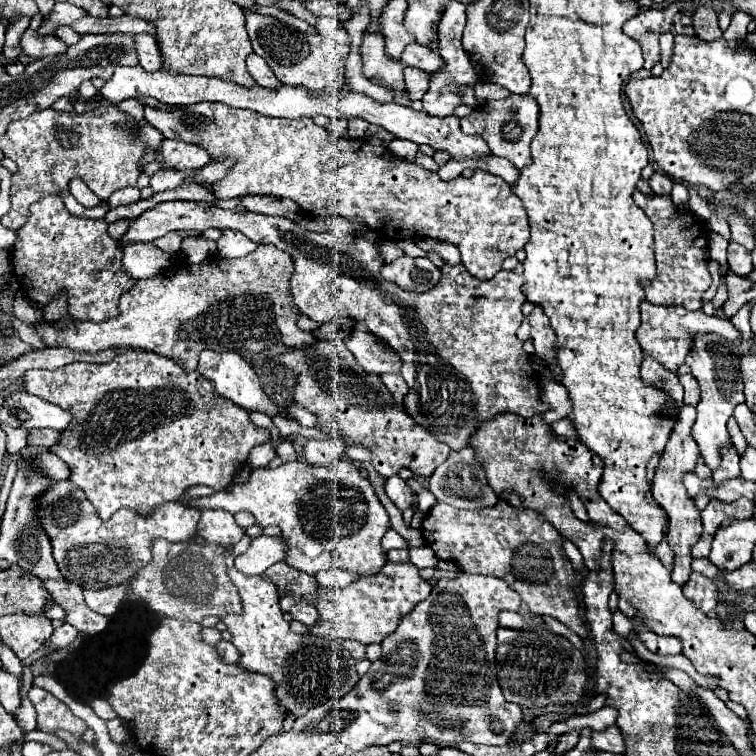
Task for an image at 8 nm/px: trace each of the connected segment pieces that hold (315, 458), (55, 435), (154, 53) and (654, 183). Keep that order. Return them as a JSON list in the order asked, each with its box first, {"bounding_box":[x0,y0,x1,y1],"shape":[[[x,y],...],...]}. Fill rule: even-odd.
[{"bounding_box":[303,438,345,466],"shape":[[[339,438],[309,440],[303,448],[303,456],[311,466],[329,466],[331,462],[345,456],[345,448]]]},{"bounding_box":[27,428,59,448],"shape":[[[33,428],[29,430],[27,442],[31,446],[39,446],[39,448],[51,448],[55,442],[59,440],[59,432],[57,430],[41,430],[41,428]]]},{"bounding_box":[135,34,161,72],"shape":[[[135,34],[135,52],[139,56],[139,64],[147,72],[155,72],[161,68],[159,62],[159,44],[151,34]]]},{"bounding_box":[649,172,673,196],"shape":[[[655,172],[655,174],[651,176],[651,180],[649,180],[649,186],[653,188],[655,194],[659,194],[659,196],[669,196],[669,194],[671,194],[671,188],[673,188],[673,180],[667,178],[667,176],[661,174],[661,172]]]}]

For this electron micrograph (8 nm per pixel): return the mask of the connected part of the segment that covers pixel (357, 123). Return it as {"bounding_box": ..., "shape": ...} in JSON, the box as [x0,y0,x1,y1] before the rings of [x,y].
{"bounding_box":[347,118,367,138],"shape":[[[353,118],[351,122],[349,122],[349,132],[347,132],[347,138],[361,138],[363,134],[365,134],[365,130],[367,130],[367,122],[365,120],[361,120],[361,118]]]}

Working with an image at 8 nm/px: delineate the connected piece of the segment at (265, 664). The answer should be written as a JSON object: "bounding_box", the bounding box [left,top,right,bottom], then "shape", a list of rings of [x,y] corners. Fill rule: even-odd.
{"bounding_box":[221,568,359,718],"shape":[[[229,568],[229,578],[239,590],[243,612],[225,614],[221,622],[231,632],[231,642],[239,650],[237,666],[241,670],[265,674],[275,682],[275,698],[285,716],[299,718],[317,704],[337,700],[353,690],[359,682],[355,660],[343,652],[339,642],[313,634],[293,634],[289,622],[283,620],[275,586],[263,576],[247,578],[235,568]]]}

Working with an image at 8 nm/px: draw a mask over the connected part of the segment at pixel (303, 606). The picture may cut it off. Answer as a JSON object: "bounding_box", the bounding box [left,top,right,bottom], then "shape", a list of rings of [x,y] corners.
{"bounding_box":[289,600,317,626],"shape":[[[299,600],[291,610],[289,610],[289,614],[293,616],[293,620],[299,620],[299,622],[303,622],[305,626],[313,626],[315,622],[317,622],[317,610],[315,610],[315,606],[311,606],[311,604],[307,604],[307,602],[303,602],[303,600]]]}

